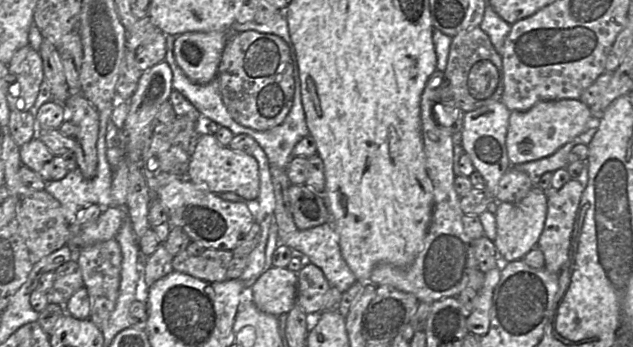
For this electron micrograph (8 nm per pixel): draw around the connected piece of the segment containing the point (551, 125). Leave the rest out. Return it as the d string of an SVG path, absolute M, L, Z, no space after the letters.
M579 99L542 101L527 111L511 111L506 135L507 156L511 166L548 157L592 127L590 107Z

